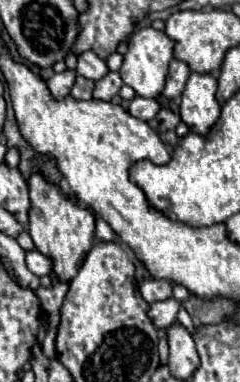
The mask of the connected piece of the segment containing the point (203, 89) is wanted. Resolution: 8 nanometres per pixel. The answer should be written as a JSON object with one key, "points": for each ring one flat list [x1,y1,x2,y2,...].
{"points":[[191,74,179,106,181,120,195,134,207,134,219,120,221,106,215,98,217,80,211,74]]}

